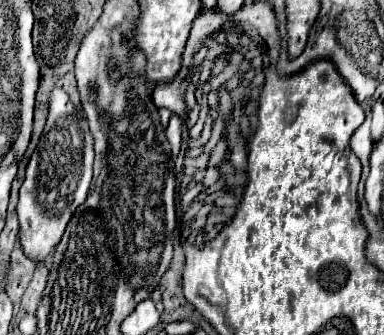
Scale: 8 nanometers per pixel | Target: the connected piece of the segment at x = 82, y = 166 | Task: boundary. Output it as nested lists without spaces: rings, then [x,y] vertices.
[[[55,88],[49,94],[49,114],[35,152],[31,154],[25,180],[19,188],[19,240],[25,256],[43,262],[59,244],[73,212],[85,202],[91,184],[93,138],[83,114],[71,104],[67,92]]]

